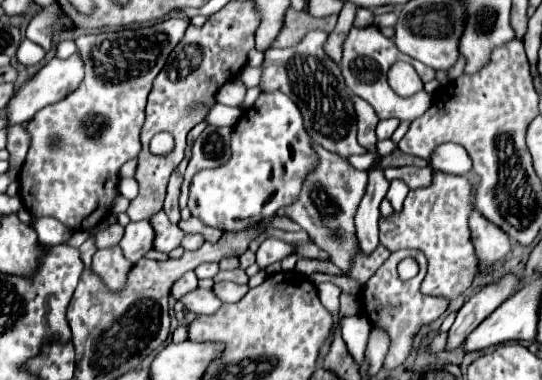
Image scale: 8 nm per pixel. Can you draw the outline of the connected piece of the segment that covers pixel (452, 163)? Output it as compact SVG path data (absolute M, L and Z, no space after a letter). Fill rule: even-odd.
M441 144L433 152L431 168L445 170L449 174L469 174L473 168L473 160L469 158L467 150L457 144Z

